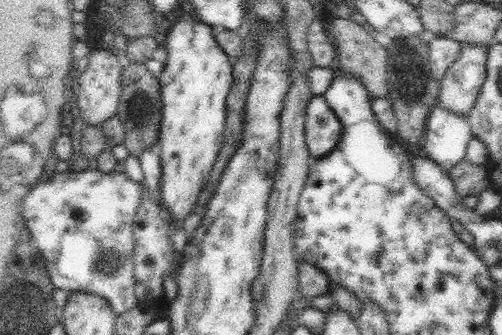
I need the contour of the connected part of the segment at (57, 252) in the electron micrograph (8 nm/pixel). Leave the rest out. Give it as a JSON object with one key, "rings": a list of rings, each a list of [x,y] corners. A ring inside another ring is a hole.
{"rings":[[[97,168],[79,172],[63,171],[62,174],[54,174],[46,182],[34,184],[28,196],[24,198],[22,208],[33,242],[48,266],[52,285],[70,293],[80,291],[104,297],[110,303],[116,317],[140,305],[134,291],[133,222],[141,205],[141,185],[140,182],[127,177],[126,173],[117,171],[102,172]]]}

